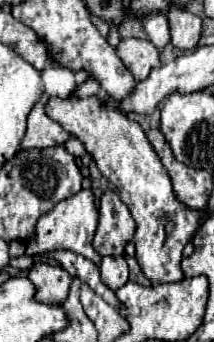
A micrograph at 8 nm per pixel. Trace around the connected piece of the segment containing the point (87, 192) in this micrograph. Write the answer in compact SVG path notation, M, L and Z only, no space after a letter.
M82 189L80 193L60 201L50 213L42 215L36 221L34 235L26 243L26 247L28 247L26 253L28 255L43 255L57 250L68 250L72 253L78 253L78 255L84 255L86 259L90 259L98 265L102 258L92 247L96 225L98 225L98 209L94 203L94 193L92 193L92 189Z

